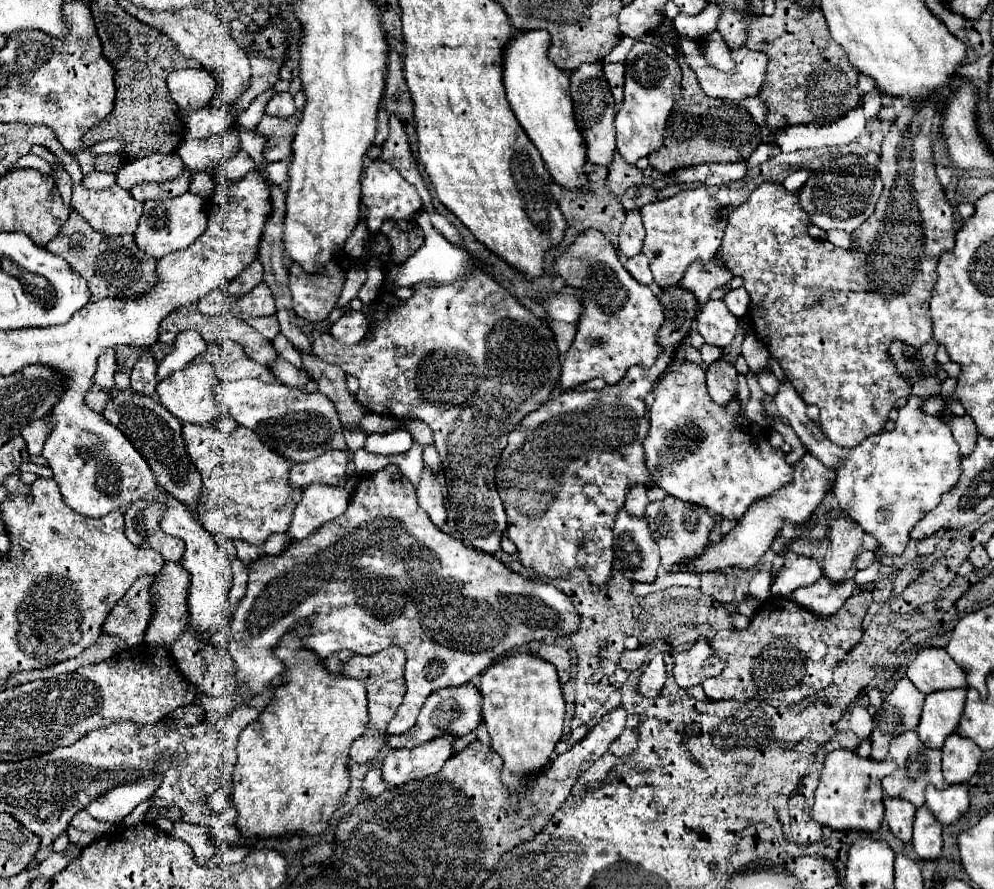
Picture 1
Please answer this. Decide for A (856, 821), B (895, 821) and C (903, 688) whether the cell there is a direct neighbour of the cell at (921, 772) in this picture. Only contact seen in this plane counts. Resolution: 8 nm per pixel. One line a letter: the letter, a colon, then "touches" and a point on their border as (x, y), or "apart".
A: touches (888, 775)
B: touches (902, 798)
C: touches (894, 737)

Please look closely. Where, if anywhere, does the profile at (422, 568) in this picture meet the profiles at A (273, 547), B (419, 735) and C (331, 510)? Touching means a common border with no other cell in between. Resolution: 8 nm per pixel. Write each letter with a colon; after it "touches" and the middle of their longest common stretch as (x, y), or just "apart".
A: touches (278, 554)
B: touches (424, 703)
C: touches (326, 522)

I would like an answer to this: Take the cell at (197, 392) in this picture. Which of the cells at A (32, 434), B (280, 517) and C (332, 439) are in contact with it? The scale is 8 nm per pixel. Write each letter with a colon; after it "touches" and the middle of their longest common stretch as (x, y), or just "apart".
A: apart
B: touches (197, 423)
C: touches (215, 398)

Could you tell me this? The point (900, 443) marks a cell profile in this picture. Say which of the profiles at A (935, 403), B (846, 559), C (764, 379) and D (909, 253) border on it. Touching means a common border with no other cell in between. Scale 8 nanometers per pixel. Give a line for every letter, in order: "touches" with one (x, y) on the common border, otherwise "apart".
A: touches (925, 412)
B: touches (860, 526)
C: touches (778, 389)
D: touches (843, 446)

